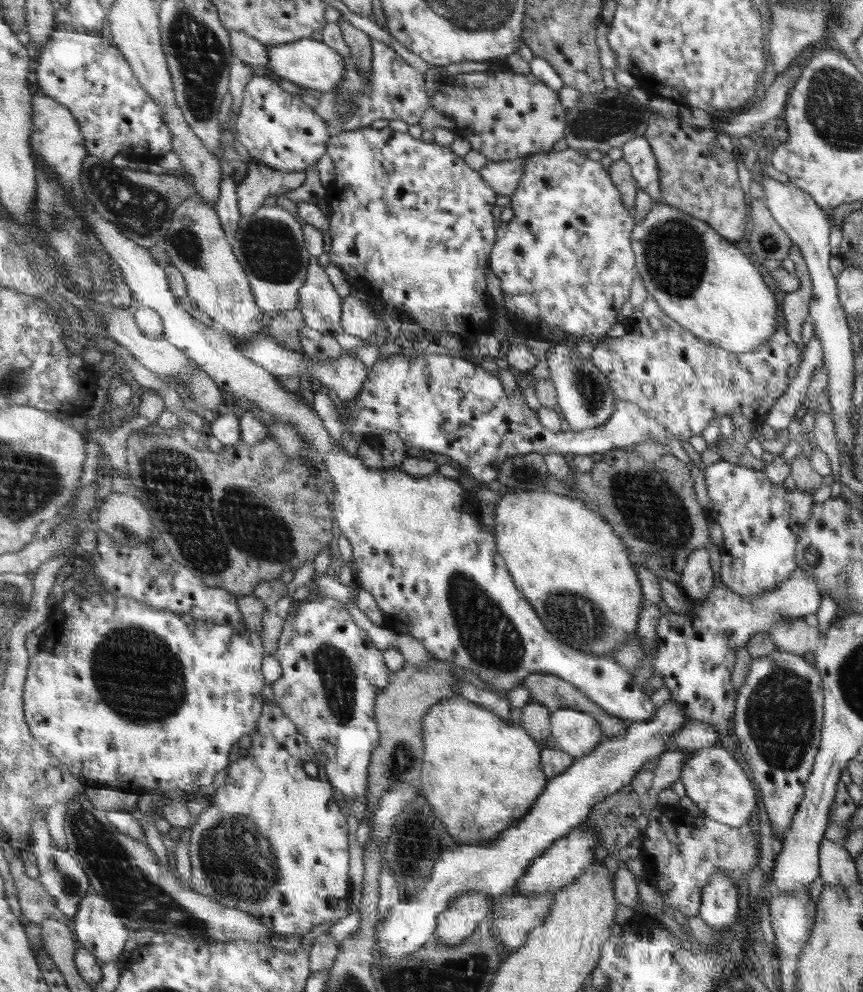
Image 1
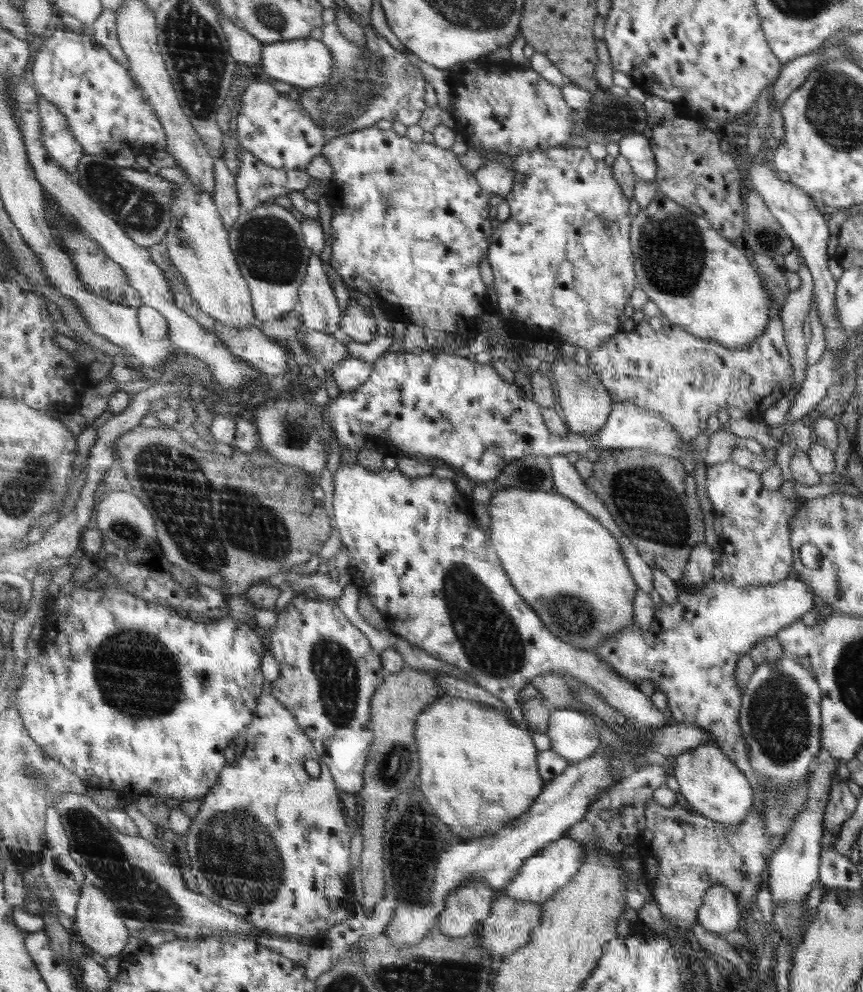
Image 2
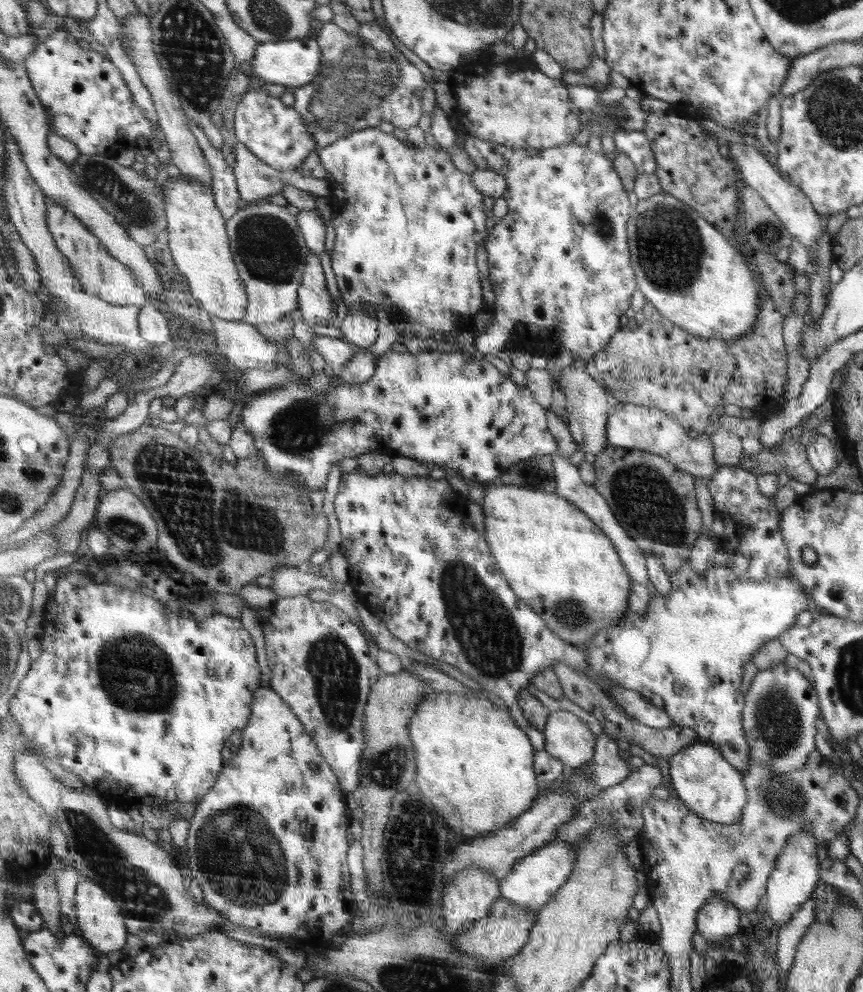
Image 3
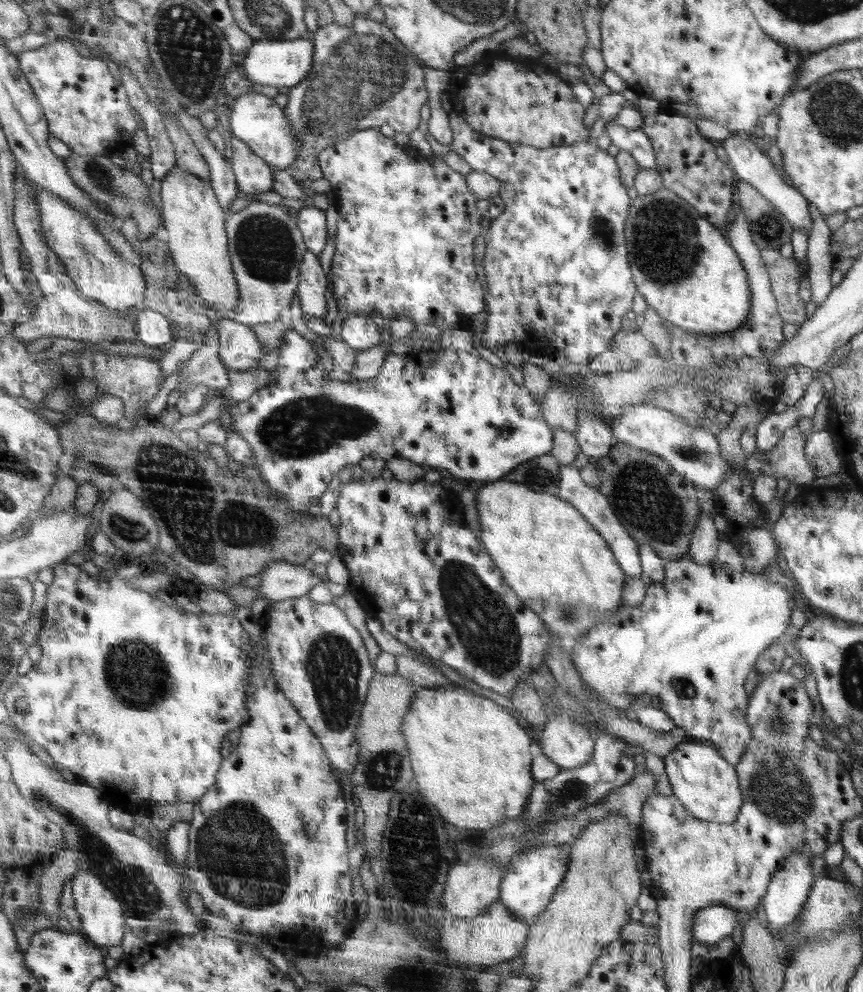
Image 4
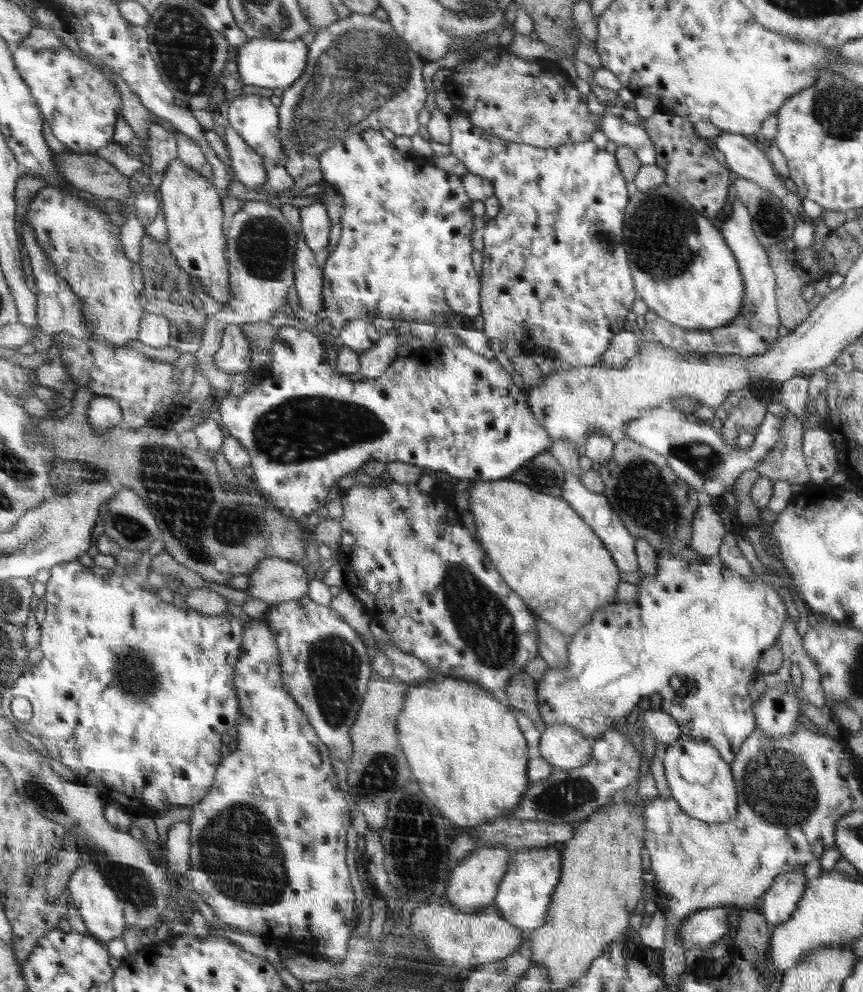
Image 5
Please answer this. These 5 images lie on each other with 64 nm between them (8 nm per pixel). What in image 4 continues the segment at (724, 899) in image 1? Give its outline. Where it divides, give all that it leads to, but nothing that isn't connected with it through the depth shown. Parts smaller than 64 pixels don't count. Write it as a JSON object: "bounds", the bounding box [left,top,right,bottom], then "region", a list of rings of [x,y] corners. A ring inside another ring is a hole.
{"bounds":[692,904,736,947],"region":[[[722,904],[707,906],[707,909],[700,911],[695,918],[692,941],[695,939],[711,947],[732,934],[736,924],[736,914],[732,908]]]}

